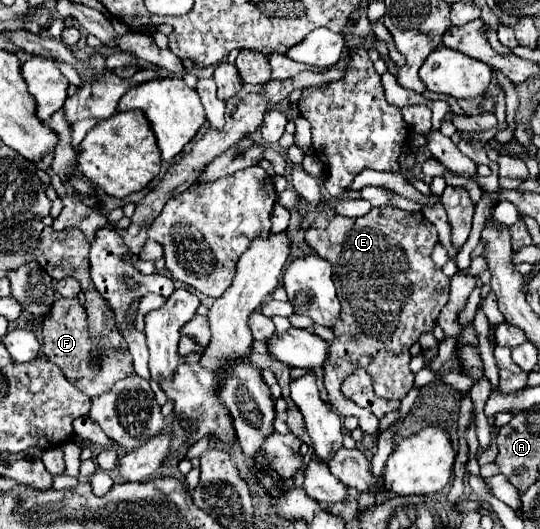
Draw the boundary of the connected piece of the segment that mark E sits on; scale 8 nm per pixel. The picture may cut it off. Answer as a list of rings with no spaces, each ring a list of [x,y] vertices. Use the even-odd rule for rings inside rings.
[[[372,208],[366,216],[344,218],[344,216],[318,216],[306,230],[306,242],[318,252],[320,258],[332,264],[334,284],[338,300],[342,304],[340,320],[334,324],[336,340],[330,344],[330,360],[326,360],[324,380],[344,380],[358,368],[366,370],[374,382],[374,394],[380,398],[402,400],[398,392],[398,380],[414,380],[414,372],[408,368],[410,346],[420,338],[422,332],[434,328],[440,310],[448,302],[450,280],[444,272],[438,272],[430,264],[432,238],[438,238],[436,228],[422,216],[400,208]]]

